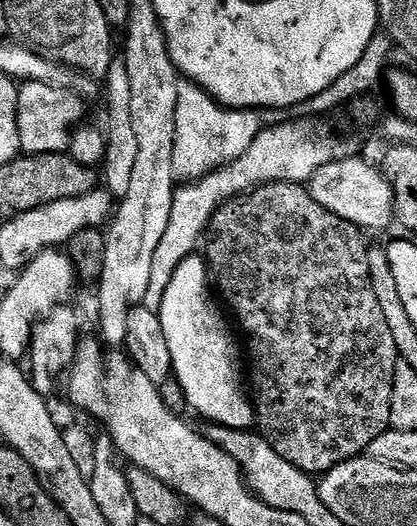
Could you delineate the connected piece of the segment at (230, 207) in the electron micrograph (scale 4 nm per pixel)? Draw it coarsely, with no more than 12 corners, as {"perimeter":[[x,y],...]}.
{"perimeter":[[301,184],[216,210],[257,427],[302,472],[390,427],[363,229]]}

